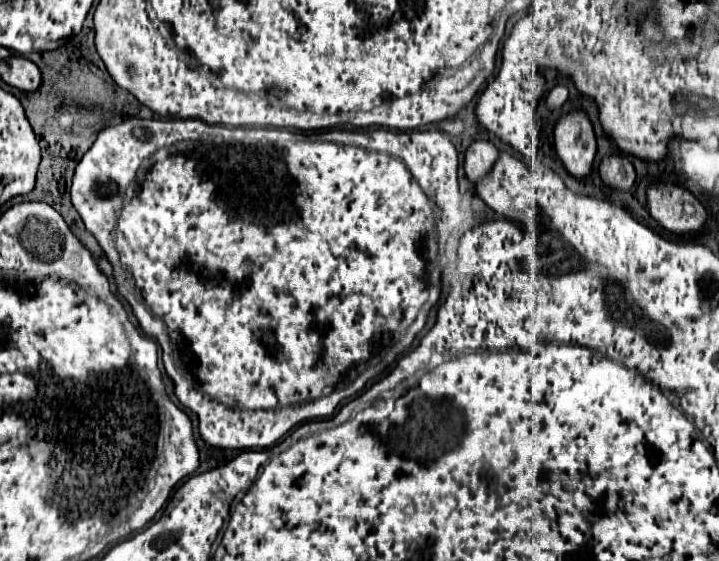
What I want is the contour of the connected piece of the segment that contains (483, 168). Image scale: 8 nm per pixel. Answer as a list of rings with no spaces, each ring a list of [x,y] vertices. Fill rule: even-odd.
[[[475,141],[465,153],[465,173],[471,183],[479,183],[499,159],[499,151],[491,141]]]

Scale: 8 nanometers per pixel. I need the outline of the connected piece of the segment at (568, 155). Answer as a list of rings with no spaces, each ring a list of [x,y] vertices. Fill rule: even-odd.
[[[571,113],[555,125],[555,149],[569,175],[583,181],[589,177],[597,153],[595,133],[585,113]]]

